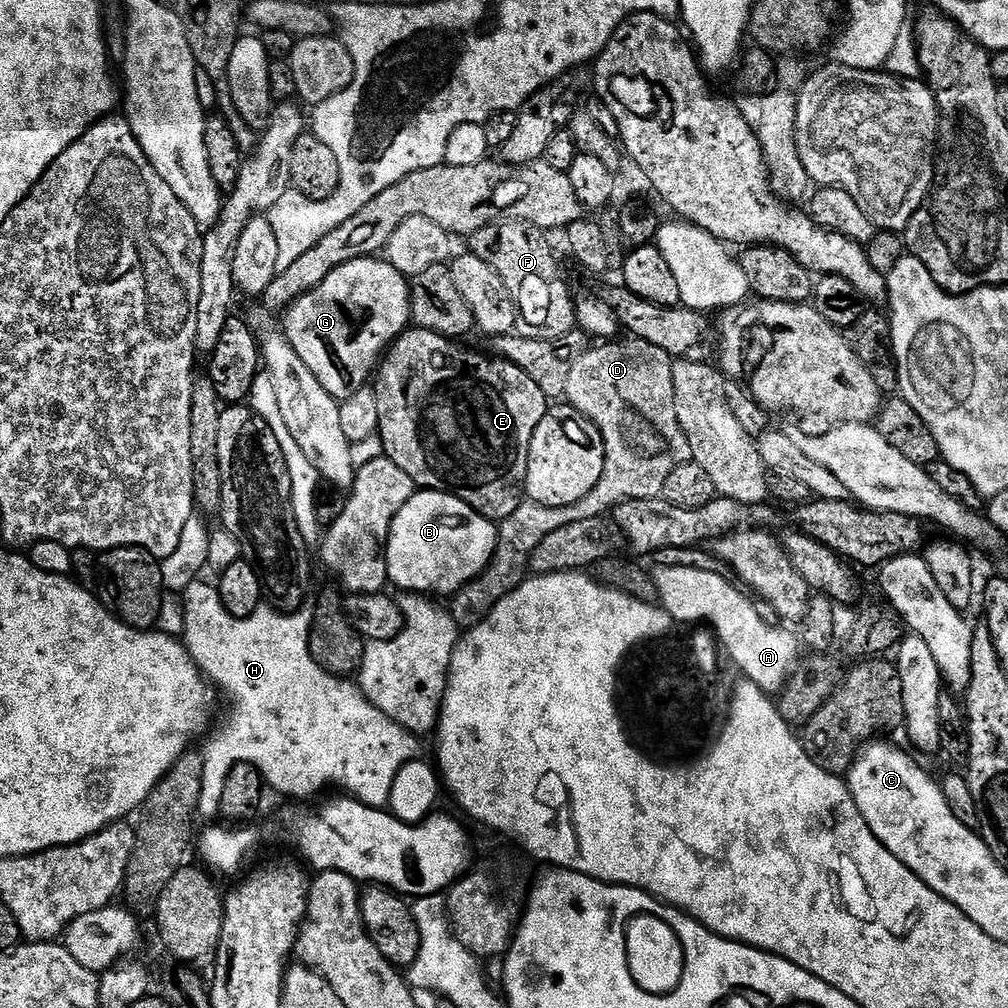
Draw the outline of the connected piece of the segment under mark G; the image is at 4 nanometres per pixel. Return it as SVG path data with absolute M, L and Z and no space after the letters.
M367 256L351 260L338 266L326 282L295 300L284 318L283 331L298 358L306 362L324 389L337 402L342 402L369 383L386 349L409 327L412 319L410 280L387 259Z

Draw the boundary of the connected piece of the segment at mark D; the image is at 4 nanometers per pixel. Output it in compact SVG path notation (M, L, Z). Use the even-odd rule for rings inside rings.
M624 338L621 344L616 342L601 343L601 348L589 347L588 351L574 362L574 370L570 370L570 378L566 382L566 400L573 404L586 418L590 418L601 432L602 426L608 426L608 422L620 420L620 412L626 410L631 417L637 412L646 416L650 421L656 422L656 428L660 434L660 444L652 444L650 451L656 454L656 460L660 455L658 474L650 476L646 482L638 482L636 486L600 486L599 489L579 502L566 507L542 506L525 500L505 520L499 521L496 533L496 552L492 555L492 561L480 576L476 576L470 583L464 585L451 597L450 611L454 622L461 630L467 630L478 626L483 622L490 610L506 594L514 591L519 584L523 584L529 575L528 556L550 534L558 530L558 526L568 526L571 522L585 521L586 518L601 517L605 511L611 509L617 503L618 498L624 497L630 500L650 500L659 497L666 486L666 478L674 466L682 466L692 460L690 444L686 434L679 426L675 416L675 390L674 374L672 366L674 357L666 354L658 346L654 346L645 340Z

